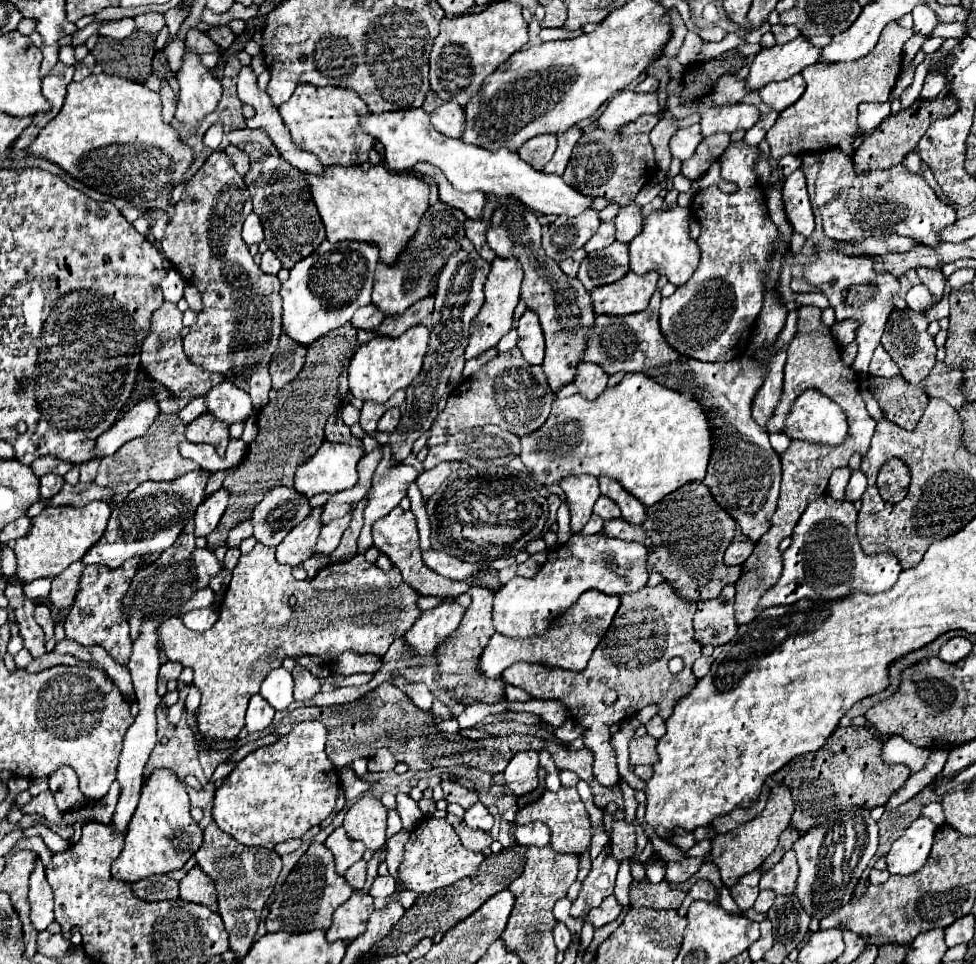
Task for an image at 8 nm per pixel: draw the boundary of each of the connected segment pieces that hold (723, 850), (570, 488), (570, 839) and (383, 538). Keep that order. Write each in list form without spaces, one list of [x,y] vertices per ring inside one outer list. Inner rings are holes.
[[[774,786],[770,792],[770,798],[766,802],[766,808],[750,822],[738,826],[732,832],[726,834],[716,834],[712,840],[712,858],[714,864],[720,870],[722,882],[730,888],[734,882],[738,882],[742,876],[754,872],[758,866],[762,866],[762,862],[774,852],[780,834],[788,828],[790,818],[794,812],[794,800],[792,794],[788,790],[788,786]]]
[[[566,476],[560,482],[560,488],[566,492],[570,508],[571,530],[579,533],[592,516],[592,506],[600,496],[598,480],[594,476]]]
[[[560,788],[558,792],[548,792],[546,790],[544,796],[538,802],[518,810],[514,822],[516,824],[528,824],[532,820],[540,820],[552,830],[552,848],[556,852],[582,854],[590,846],[592,824],[590,824],[590,816],[588,816],[588,812],[586,812],[576,788]]]
[[[396,506],[388,516],[380,518],[374,522],[372,526],[372,536],[374,536],[374,546],[386,554],[392,564],[400,570],[404,582],[410,582],[410,586],[414,590],[418,590],[418,594],[422,596],[436,596],[436,598],[446,598],[446,596],[460,596],[462,592],[466,592],[470,586],[466,580],[450,580],[450,578],[442,578],[440,574],[434,574],[434,570],[430,570],[420,556],[420,544],[418,544],[418,528],[416,528],[416,516],[410,510],[402,510],[400,506]]]

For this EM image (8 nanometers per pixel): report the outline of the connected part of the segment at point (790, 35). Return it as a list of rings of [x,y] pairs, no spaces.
[[[776,24],[772,26],[772,34],[776,38],[778,44],[786,44],[790,40],[794,40],[796,36],[800,36],[800,30],[796,26],[784,26],[784,24]]]

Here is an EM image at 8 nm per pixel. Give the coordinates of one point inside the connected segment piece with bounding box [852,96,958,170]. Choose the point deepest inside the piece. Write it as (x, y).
(900, 134)

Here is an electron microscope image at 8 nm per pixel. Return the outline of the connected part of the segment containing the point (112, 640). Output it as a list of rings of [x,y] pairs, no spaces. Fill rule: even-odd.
[[[136,556],[126,560],[120,568],[108,568],[102,564],[94,564],[94,566],[86,566],[82,570],[82,578],[80,578],[80,588],[74,600],[72,610],[68,612],[66,620],[64,620],[64,628],[66,628],[66,638],[82,644],[82,646],[90,646],[90,644],[98,644],[102,646],[118,664],[126,666],[126,662],[130,660],[130,650],[132,650],[132,638],[130,638],[130,626],[128,626],[128,616],[122,612],[124,608],[124,594],[128,592],[132,578],[136,576],[136,572],[140,570],[140,562],[146,560],[146,556]]]

